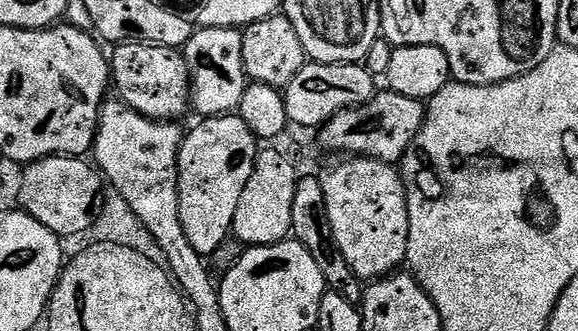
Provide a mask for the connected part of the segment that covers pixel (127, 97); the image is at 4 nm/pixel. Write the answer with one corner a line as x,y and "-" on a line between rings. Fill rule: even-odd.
124,41
113,46
114,57
112,53
112,85
116,90
118,88
117,96
128,107
132,107
138,113
143,113
145,117
152,117
155,119
182,119
182,117
191,108
192,102
190,100
190,68
186,62
186,54
182,49
173,49
172,47
164,47
163,45
145,45
142,41

